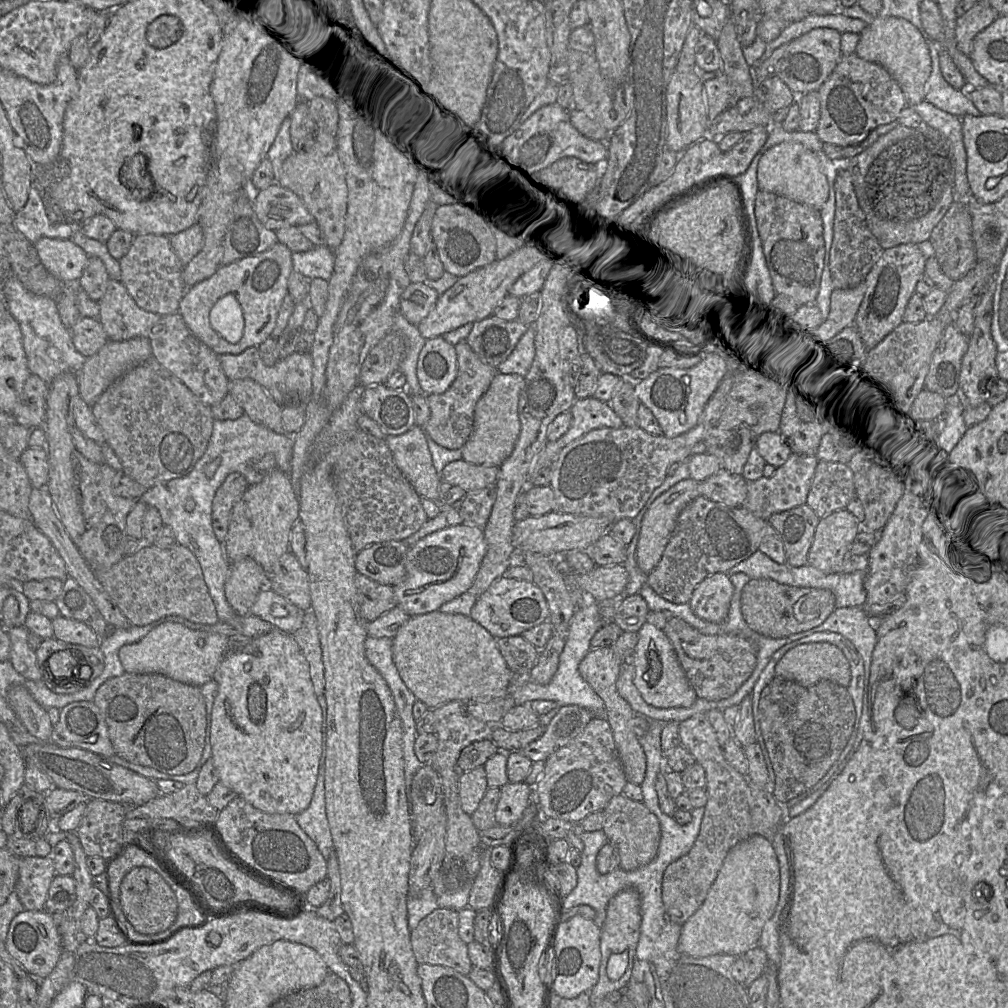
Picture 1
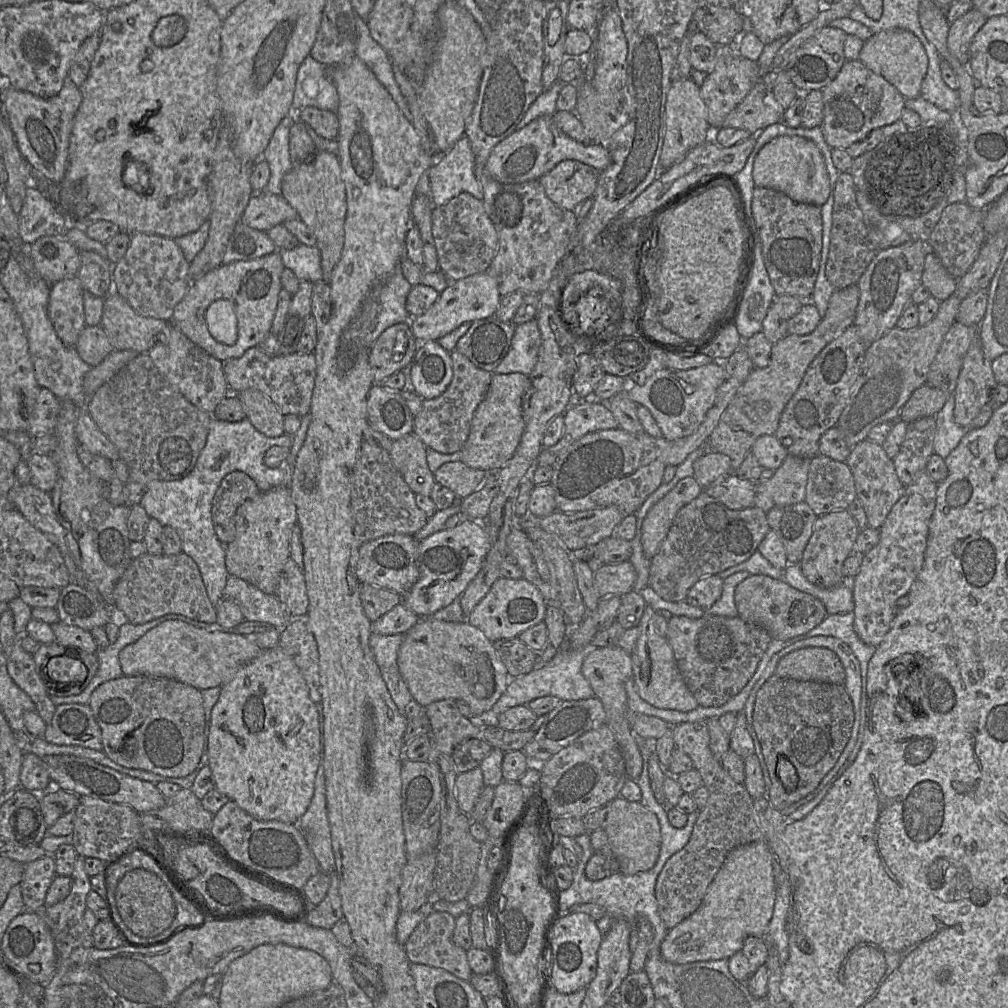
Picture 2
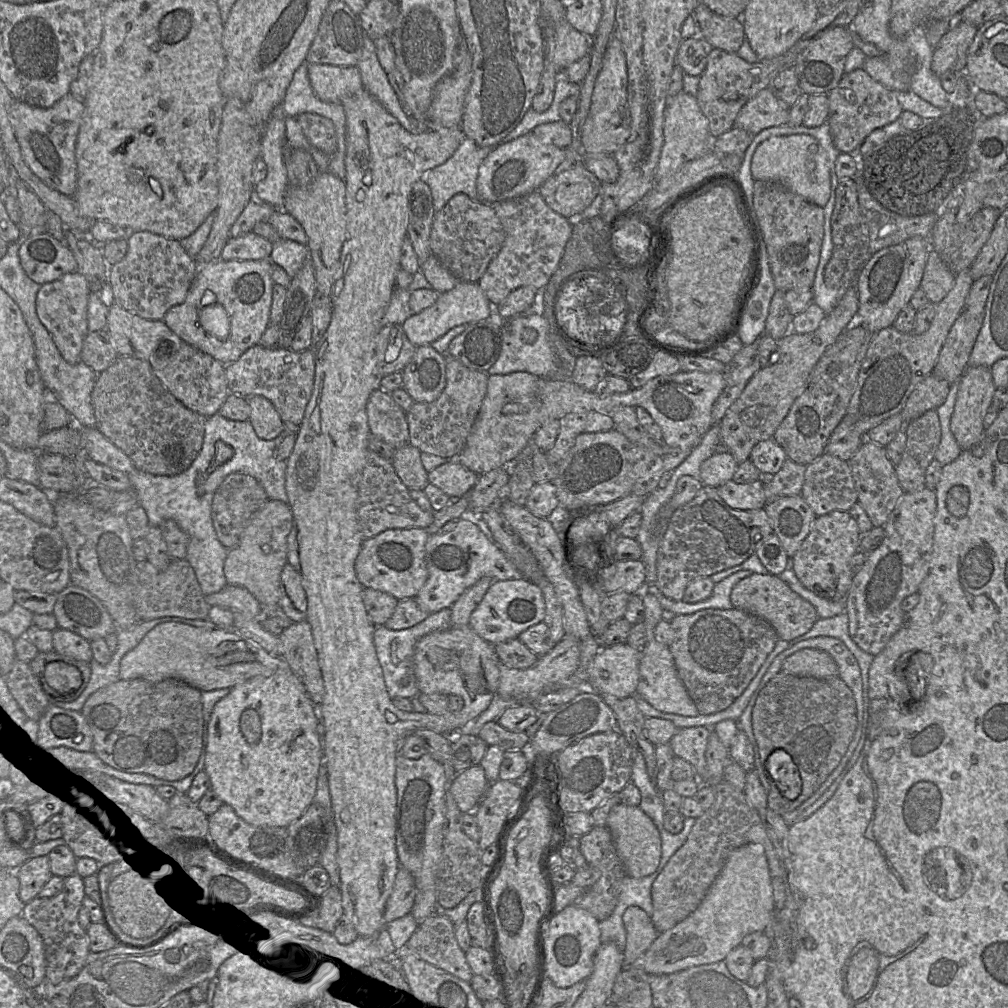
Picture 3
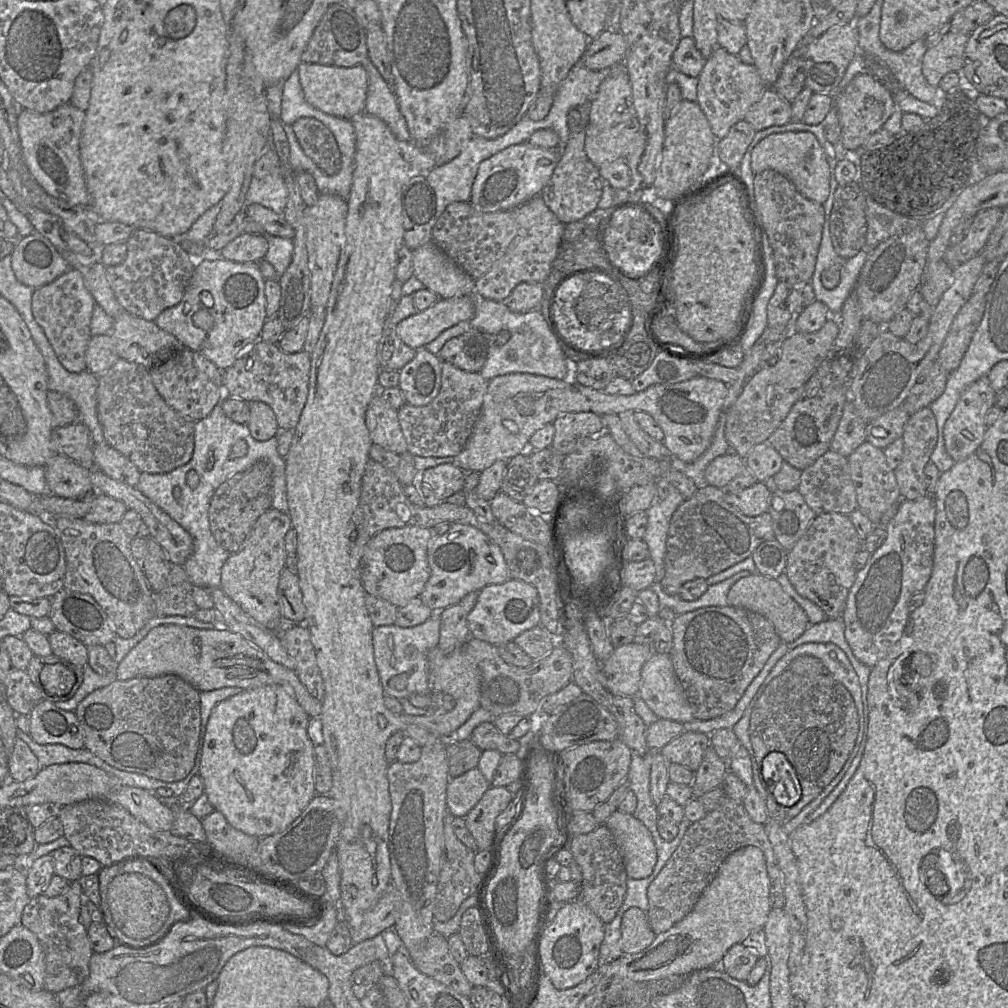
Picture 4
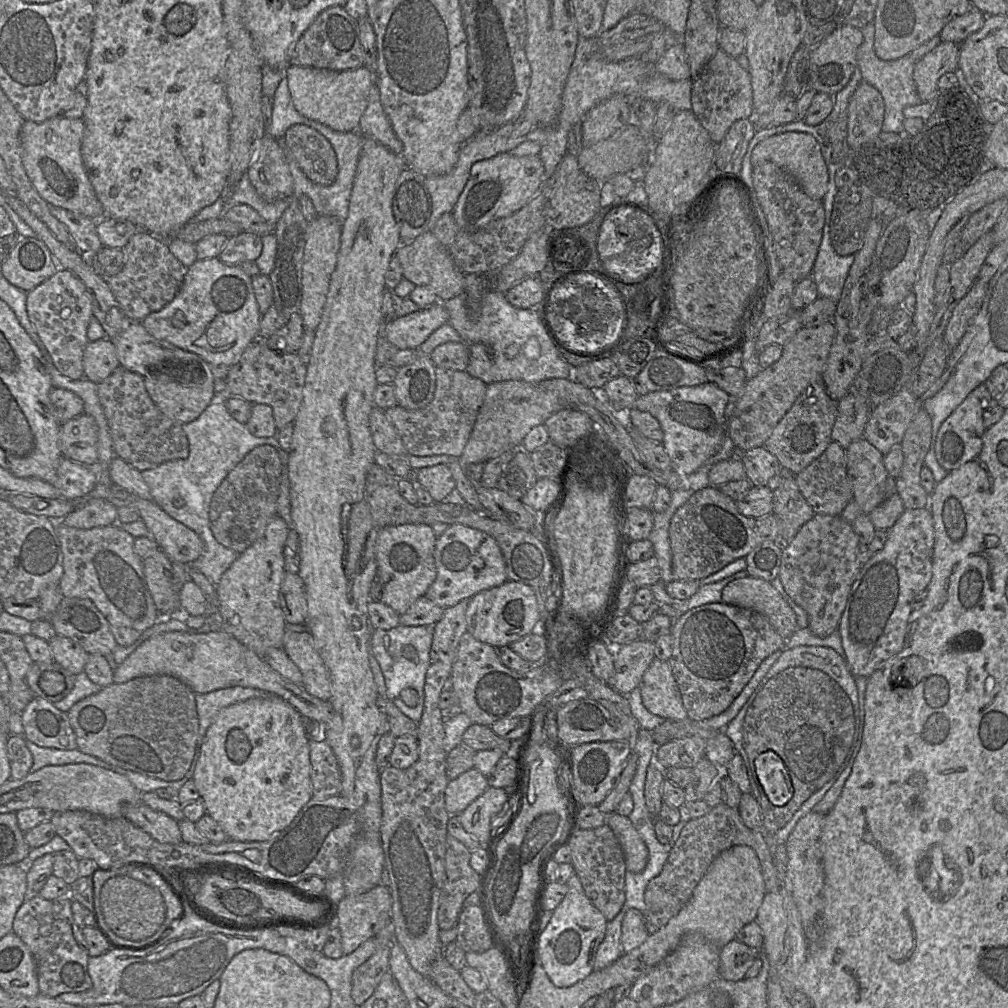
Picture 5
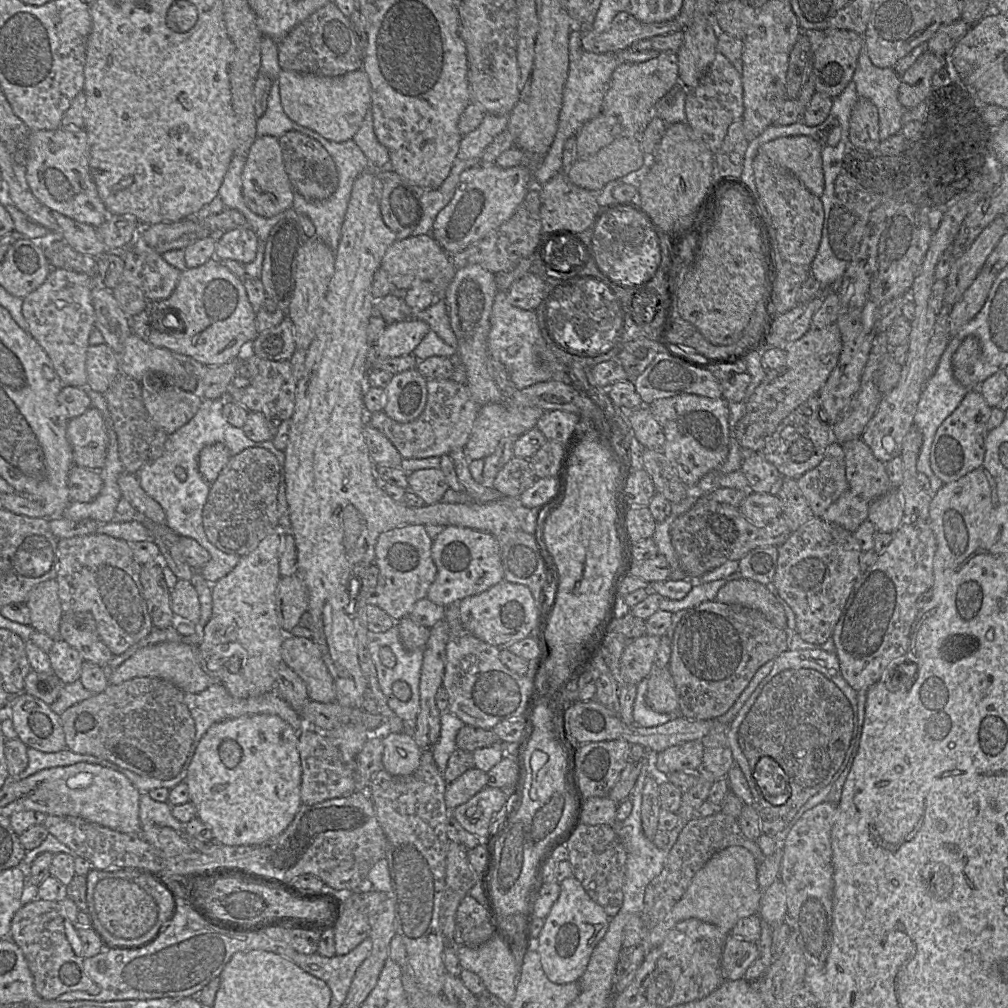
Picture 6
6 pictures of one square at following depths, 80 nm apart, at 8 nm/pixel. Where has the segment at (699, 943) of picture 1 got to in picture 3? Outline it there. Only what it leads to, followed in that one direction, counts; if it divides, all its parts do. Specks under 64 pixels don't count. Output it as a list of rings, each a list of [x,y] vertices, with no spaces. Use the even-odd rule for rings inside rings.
[[[748,843],[734,849],[729,854],[721,871],[719,872],[716,879],[709,887],[708,891],[706,892],[703,900],[698,905],[698,907],[693,912],[691,912],[686,918],[678,922],[674,927],[662,933],[659,933],[657,938],[653,941],[649,949],[643,955],[641,955],[638,959],[636,959],[631,965],[625,965],[625,966],[632,966],[634,968],[641,969],[644,972],[646,972],[648,975],[662,975],[662,974],[675,973],[694,966],[719,962],[724,960],[727,954],[733,948],[740,945],[742,939],[746,935],[751,934],[753,932],[766,932],[768,935],[770,935],[770,927],[772,925],[772,921],[774,921],[773,891],[771,886],[769,866],[768,866],[765,850],[761,844]]]

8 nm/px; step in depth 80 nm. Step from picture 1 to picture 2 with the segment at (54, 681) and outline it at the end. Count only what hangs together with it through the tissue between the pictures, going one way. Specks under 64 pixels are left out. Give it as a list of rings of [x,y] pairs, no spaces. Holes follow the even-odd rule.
[[[55,641],[38,645],[32,657],[50,697],[79,695],[88,686],[98,669],[96,653],[87,653],[77,647],[63,646]]]

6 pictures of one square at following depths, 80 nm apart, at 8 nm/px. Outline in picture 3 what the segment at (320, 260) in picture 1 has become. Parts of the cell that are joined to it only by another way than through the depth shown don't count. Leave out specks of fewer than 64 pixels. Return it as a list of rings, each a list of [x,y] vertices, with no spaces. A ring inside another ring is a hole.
[[[280,239],[272,243],[269,259],[272,264],[282,267],[289,277],[293,278],[303,265],[310,260],[310,253],[306,245]]]

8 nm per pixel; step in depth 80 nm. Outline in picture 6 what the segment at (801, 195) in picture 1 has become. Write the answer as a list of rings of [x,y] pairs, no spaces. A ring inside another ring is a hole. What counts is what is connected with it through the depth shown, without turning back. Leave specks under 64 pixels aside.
[[[805,135],[779,137],[761,145],[757,154],[765,154],[790,170],[812,194],[818,197],[822,195],[824,191],[824,175],[820,145],[812,137]]]

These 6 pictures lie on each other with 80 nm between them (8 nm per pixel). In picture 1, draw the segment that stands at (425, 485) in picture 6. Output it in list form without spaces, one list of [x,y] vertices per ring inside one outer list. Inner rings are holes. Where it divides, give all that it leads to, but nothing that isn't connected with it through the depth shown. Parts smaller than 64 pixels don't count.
[[[460,459],[447,464],[440,478],[462,488],[466,493],[471,493],[495,484],[498,472],[499,467],[476,465]]]

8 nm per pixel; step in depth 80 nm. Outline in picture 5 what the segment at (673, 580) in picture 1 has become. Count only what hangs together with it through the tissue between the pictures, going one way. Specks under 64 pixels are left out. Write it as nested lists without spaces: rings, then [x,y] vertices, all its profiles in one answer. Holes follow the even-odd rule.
[[[708,486],[694,492],[672,517],[669,528],[670,547],[672,552],[673,580],[701,580],[706,578],[731,562],[745,558],[754,548],[766,541],[779,543],[779,523],[774,514],[762,517],[747,517],[743,515],[736,501],[723,494],[719,487]]]

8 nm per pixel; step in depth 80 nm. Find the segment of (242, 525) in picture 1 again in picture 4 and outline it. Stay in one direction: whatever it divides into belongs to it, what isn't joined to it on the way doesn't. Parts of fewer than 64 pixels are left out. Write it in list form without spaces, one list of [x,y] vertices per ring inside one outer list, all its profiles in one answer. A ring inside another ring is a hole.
[[[271,507],[257,519],[243,547],[230,554],[221,570],[220,589],[248,616],[275,633],[282,617],[279,580],[286,567],[285,536],[291,528],[290,515]]]

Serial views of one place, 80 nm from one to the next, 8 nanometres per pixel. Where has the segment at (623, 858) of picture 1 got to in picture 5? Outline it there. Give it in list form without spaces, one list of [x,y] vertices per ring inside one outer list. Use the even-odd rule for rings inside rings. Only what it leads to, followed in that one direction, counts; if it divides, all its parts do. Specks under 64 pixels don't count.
[[[614,812],[608,815],[607,825],[619,841],[626,869],[633,873],[642,872],[648,863],[649,851],[629,817]]]

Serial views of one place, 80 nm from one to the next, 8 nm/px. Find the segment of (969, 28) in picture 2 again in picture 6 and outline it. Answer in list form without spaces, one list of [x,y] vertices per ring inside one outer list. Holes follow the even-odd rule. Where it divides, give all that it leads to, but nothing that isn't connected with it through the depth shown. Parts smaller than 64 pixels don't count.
[[[930,51],[922,54],[901,77],[898,100],[905,109],[912,109],[928,99],[932,92],[934,74],[947,65],[947,56]]]

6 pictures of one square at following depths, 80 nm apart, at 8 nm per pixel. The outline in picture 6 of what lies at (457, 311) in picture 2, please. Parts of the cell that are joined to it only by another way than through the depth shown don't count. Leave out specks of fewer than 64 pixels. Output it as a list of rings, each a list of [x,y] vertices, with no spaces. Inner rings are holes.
[[[413,317],[387,325],[376,341],[375,354],[383,358],[412,354],[430,330],[425,321]]]

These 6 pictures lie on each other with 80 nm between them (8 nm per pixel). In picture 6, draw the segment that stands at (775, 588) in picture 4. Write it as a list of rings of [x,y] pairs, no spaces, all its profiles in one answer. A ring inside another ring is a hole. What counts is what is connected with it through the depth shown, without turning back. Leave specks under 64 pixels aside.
[[[745,578],[732,580],[720,588],[716,600],[757,610],[776,627],[786,630],[787,617],[783,607],[767,587],[757,581]]]

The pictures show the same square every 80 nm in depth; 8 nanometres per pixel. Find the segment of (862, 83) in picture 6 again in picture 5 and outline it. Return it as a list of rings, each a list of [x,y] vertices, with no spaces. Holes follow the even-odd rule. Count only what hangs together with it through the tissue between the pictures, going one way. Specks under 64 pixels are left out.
[[[874,21],[865,25],[861,29],[861,32],[863,34],[863,42],[857,50],[857,67],[861,72],[862,81],[875,87],[883,97],[885,111],[882,132],[904,134],[903,110],[908,106],[915,106],[922,103],[913,79],[913,71],[917,61],[915,61],[909,54],[896,60],[887,61],[878,58],[874,50]]]

